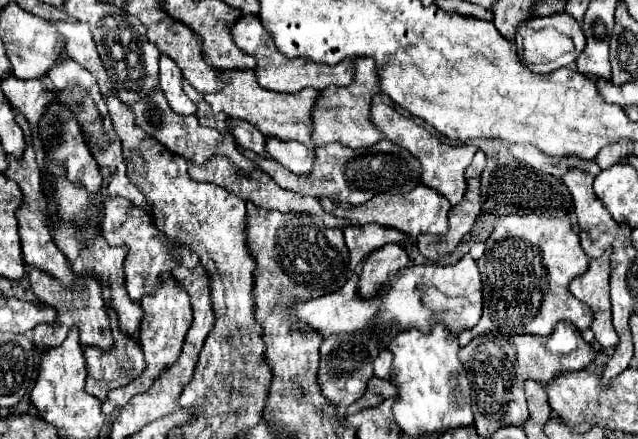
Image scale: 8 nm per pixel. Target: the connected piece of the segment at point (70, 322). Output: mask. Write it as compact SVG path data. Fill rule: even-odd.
M27 266L27 270L35 296L41 304L53 306L57 310L57 318L63 328L73 328L79 324L79 340L83 346L97 346L105 352L113 350L113 336L109 328L109 316L105 312L105 300L101 296L101 286L95 280L83 282L77 276L77 290L61 290L61 286L57 286L57 282L49 278L49 274L41 274L41 270L33 270L33 266Z

